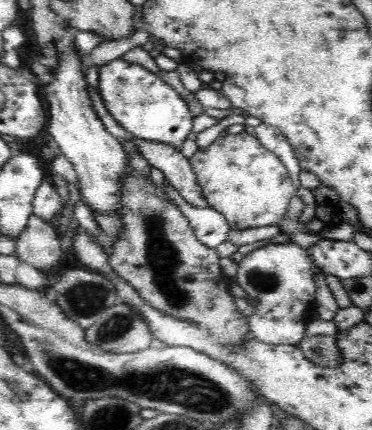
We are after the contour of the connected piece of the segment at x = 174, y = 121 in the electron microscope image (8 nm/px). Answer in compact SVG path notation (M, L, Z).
M122 58L102 65L99 69L97 91L110 115L135 139L166 143L181 150L182 143L192 131L192 120L186 101L160 77L136 63Z

